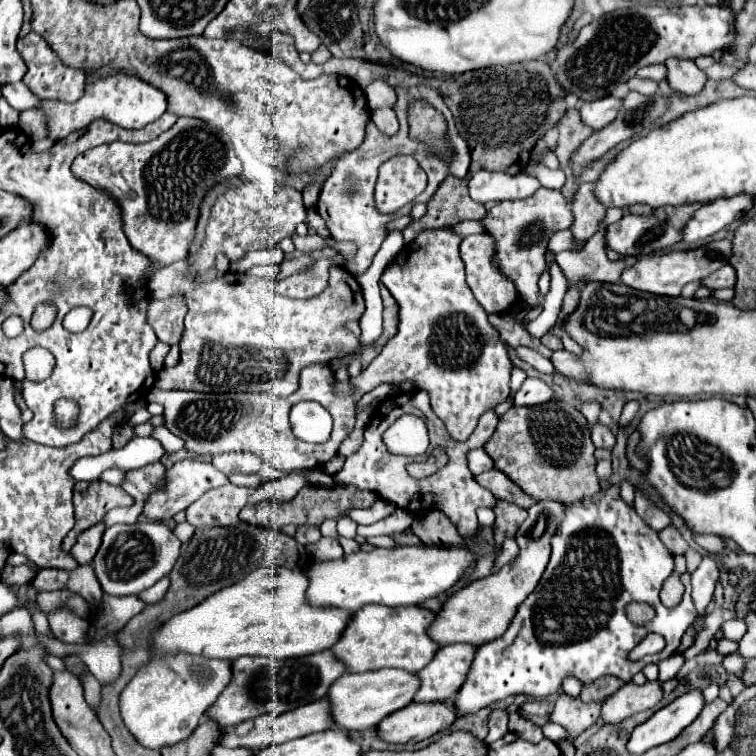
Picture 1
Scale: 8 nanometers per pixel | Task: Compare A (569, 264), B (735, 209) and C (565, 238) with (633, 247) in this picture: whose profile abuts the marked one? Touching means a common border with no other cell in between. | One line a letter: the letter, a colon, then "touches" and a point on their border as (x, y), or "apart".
A: touches (607, 227)
B: touches (686, 222)
C: apart

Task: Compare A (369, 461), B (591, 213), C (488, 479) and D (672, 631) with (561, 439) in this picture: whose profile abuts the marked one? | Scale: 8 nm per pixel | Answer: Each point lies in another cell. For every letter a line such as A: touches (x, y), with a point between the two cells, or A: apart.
A: touches (493, 432)
B: apart
C: touches (515, 483)
D: touches (585, 498)

